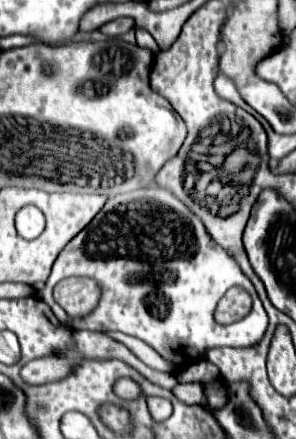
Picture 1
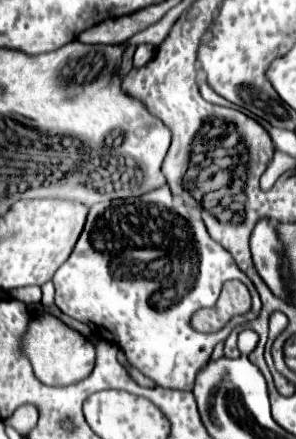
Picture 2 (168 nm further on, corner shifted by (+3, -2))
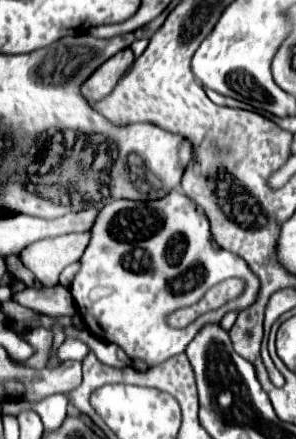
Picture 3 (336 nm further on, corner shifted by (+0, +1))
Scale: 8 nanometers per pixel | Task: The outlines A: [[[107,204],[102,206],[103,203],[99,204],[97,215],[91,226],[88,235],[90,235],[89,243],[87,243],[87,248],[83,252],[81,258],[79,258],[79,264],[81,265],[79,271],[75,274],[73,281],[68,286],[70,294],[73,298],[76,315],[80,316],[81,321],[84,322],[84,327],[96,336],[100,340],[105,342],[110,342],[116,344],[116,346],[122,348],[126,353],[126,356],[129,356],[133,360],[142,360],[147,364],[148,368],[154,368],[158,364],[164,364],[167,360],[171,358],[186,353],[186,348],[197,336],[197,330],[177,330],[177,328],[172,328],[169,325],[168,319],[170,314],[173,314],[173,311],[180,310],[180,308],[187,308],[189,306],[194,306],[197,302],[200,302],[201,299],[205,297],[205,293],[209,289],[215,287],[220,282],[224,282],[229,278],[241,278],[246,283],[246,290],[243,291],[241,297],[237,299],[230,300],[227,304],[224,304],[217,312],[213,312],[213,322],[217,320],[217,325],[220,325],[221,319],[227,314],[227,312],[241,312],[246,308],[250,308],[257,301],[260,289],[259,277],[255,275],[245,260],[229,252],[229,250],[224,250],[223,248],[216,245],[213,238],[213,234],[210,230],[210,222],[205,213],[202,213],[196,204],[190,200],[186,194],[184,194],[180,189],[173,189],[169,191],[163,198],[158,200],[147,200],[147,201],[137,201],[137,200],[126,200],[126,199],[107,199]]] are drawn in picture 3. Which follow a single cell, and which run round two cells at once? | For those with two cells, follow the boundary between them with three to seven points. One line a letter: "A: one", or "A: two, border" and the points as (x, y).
A: one

